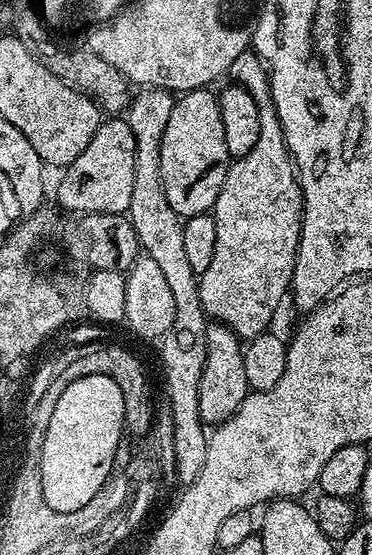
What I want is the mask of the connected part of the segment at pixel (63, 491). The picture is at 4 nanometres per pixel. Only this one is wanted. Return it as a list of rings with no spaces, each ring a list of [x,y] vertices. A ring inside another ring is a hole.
[[[85,375],[69,383],[62,391],[49,419],[40,455],[41,491],[45,495],[45,503],[49,503],[53,511],[77,511],[77,507],[85,507],[85,503],[101,491],[101,483],[105,483],[113,467],[117,447],[125,437],[124,415],[125,399],[121,389],[108,375]]]

